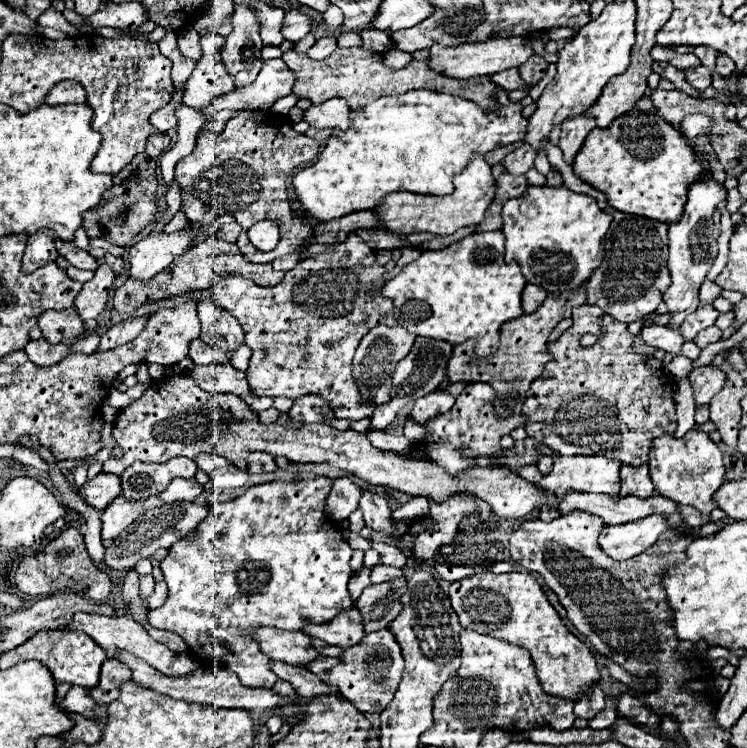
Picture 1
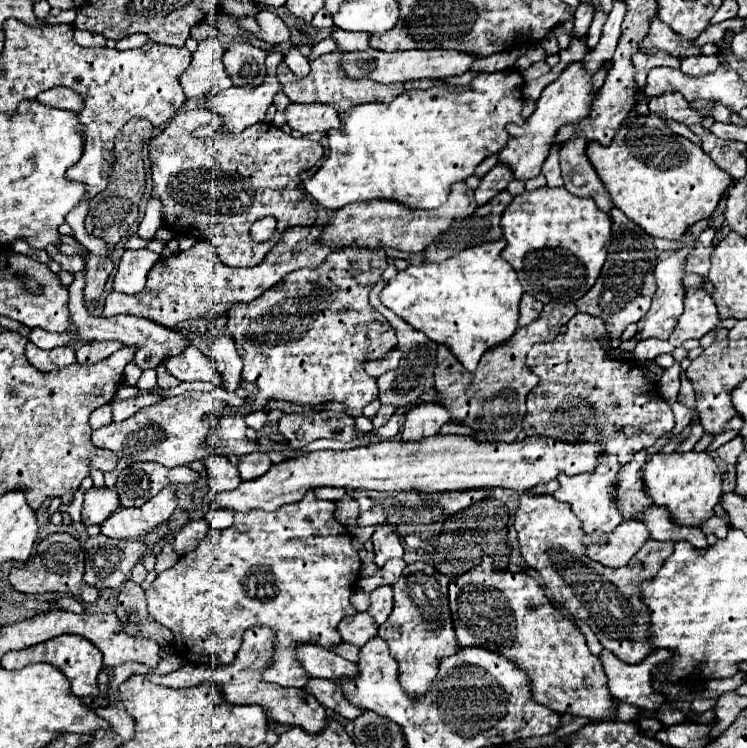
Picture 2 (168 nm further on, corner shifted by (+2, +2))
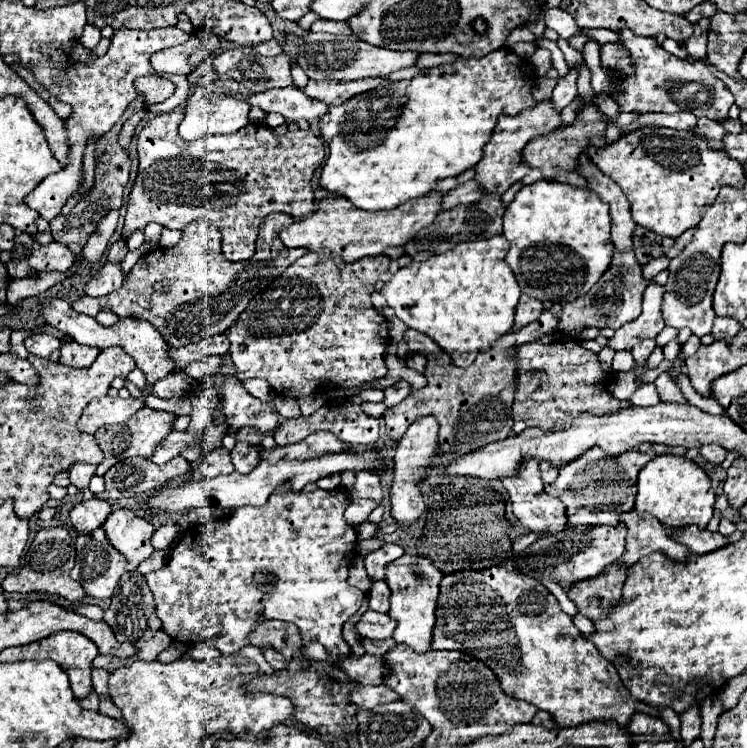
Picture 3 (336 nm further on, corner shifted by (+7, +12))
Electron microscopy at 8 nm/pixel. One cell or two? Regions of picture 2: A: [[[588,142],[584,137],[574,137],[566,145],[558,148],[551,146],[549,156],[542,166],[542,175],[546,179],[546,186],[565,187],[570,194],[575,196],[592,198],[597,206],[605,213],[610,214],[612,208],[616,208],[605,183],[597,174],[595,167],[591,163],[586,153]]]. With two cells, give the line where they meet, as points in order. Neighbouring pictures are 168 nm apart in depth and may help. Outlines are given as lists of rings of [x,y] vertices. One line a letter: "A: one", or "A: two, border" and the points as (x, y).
A: two, border (560, 149), (558, 160), (564, 186)

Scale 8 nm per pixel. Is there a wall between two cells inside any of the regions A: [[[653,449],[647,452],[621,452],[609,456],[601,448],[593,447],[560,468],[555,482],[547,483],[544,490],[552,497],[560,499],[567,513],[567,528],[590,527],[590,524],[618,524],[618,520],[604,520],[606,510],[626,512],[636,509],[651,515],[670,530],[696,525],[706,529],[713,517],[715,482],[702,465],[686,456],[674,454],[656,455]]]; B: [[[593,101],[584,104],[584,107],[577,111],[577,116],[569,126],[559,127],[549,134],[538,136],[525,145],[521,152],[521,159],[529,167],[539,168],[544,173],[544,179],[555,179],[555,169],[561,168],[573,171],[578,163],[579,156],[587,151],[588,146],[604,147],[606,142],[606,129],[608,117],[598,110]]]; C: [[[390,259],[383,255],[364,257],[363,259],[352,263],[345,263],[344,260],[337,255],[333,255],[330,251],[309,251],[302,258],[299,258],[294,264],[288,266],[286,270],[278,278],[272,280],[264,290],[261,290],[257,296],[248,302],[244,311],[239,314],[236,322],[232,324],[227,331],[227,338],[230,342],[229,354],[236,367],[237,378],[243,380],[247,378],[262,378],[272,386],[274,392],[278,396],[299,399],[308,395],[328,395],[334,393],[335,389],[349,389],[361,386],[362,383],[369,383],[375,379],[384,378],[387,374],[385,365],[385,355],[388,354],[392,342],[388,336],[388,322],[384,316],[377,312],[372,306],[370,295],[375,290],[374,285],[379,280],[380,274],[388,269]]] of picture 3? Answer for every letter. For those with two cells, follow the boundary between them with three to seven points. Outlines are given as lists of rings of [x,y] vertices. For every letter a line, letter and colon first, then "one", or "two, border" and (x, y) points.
A: two, border (656, 455), (637, 473), (634, 508)
B: one
C: one

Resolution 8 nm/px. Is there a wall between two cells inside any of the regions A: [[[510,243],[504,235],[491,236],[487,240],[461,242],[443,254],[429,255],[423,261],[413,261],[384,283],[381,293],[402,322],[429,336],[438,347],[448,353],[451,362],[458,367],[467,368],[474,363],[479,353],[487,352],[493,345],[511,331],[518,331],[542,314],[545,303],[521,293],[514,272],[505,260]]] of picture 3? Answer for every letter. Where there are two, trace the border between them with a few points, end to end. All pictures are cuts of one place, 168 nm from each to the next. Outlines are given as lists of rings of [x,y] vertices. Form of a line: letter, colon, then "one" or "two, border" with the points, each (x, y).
A: two, border (521, 293), (514, 310), (511, 330)

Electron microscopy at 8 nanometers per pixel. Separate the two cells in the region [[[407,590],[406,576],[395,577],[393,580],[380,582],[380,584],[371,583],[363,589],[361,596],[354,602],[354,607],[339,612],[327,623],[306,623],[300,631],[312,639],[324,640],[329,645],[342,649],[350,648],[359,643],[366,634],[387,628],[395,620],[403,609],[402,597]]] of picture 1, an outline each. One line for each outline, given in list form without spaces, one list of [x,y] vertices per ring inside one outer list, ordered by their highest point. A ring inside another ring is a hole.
[[[406,576],[380,584],[371,583],[363,589],[354,608],[360,612],[365,635],[387,628],[395,620],[403,609],[402,597],[407,590]]]
[[[354,607],[339,612],[327,623],[306,623],[300,631],[342,649],[355,646],[365,636],[362,617]]]

